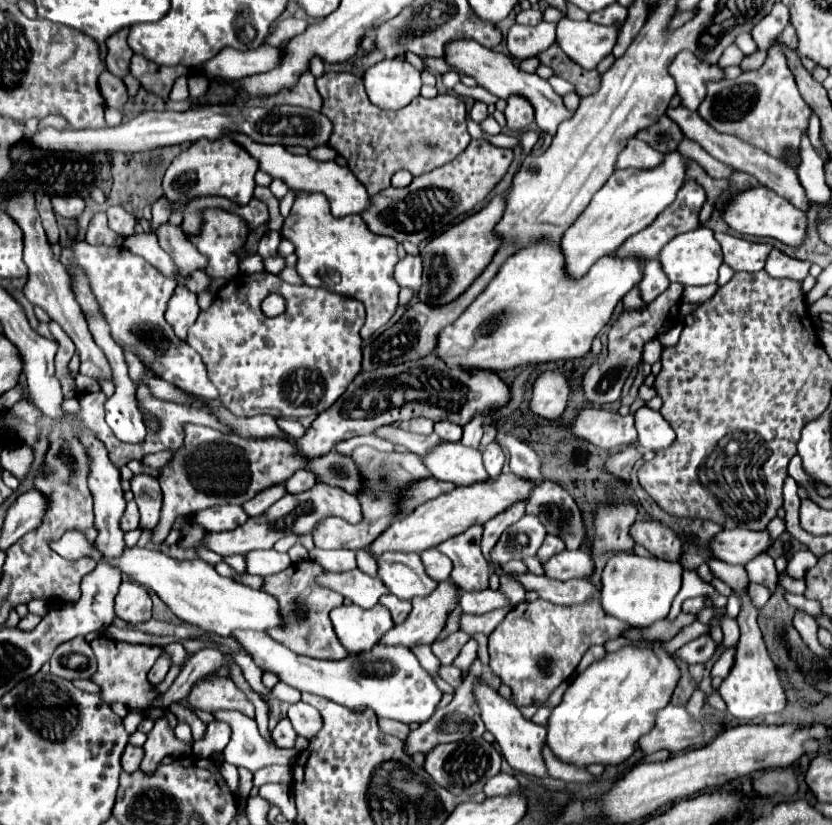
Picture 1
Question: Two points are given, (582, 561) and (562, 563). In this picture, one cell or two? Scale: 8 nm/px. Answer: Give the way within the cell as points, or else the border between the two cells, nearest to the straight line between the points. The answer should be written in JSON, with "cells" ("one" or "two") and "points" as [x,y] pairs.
{"cells":"one","points":[[572,561]]}

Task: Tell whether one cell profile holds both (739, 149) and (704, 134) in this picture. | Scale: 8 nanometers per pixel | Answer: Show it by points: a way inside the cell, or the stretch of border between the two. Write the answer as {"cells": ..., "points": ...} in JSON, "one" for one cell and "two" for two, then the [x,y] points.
{"cells":"one","points":[[722,142]]}

